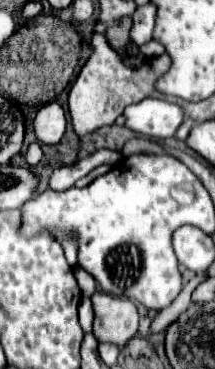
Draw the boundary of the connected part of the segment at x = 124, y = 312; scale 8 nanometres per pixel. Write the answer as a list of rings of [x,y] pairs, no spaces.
[[[104,291],[92,295],[94,335],[98,341],[124,345],[138,331],[138,307],[126,297],[114,297]]]

